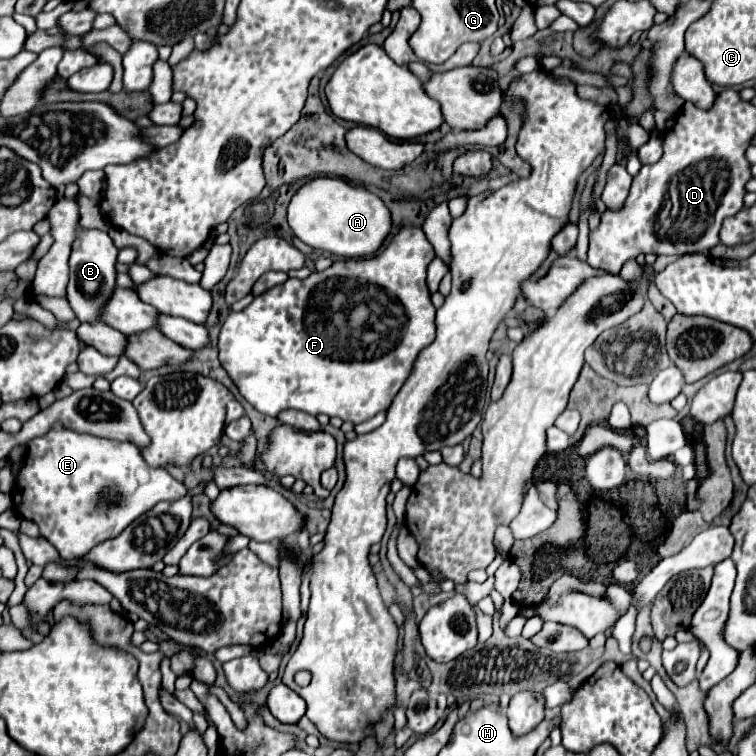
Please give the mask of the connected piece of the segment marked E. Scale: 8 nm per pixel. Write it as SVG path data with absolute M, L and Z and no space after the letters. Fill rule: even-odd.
M56 422L44 436L32 438L26 444L24 466L18 472L12 498L14 508L20 512L20 516L36 522L40 534L60 552L62 558L72 558L84 556L96 544L118 536L132 520L148 512L158 502L178 500L186 494L186 486L174 480L164 468L150 468L134 444L98 438L92 434L80 434ZM102 492L108 492L112 506L108 506L108 502L102 498Z

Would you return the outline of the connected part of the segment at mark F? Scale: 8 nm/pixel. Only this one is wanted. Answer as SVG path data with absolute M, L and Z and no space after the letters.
M404 226L390 240L390 244L384 248L382 254L376 254L372 258L362 258L362 260L340 260L340 262L334 262L328 270L324 270L324 272L312 272L306 280L288 278L284 284L274 286L274 288L266 290L260 296L254 296L254 300L250 302L250 306L246 306L244 310L230 312L228 314L228 318L224 320L224 324L220 328L220 336L218 336L218 360L224 366L224 370L228 372L230 380L238 386L240 394L258 412L268 414L268 416L278 416L282 410L294 408L294 410L308 412L312 416L318 416L318 414L324 412L328 416L338 416L342 420L350 420L354 424L360 424L360 422L376 416L378 412L386 412L388 406L392 404L394 396L398 394L398 390L402 388L402 384L406 382L406 378L410 376L416 356L428 344L432 344L434 342L434 336L436 336L436 326L434 326L436 308L430 302L430 292L428 292L428 286L426 286L426 268L434 260L434 256L436 256L434 254L434 248L426 240L422 228Z

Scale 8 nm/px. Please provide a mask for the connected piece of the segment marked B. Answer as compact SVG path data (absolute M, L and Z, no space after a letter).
M78 228L76 240L72 244L70 254L70 282L66 288L66 298L80 322L96 322L100 308L104 306L104 300L112 294L112 288L116 284L116 256L118 248L110 240L110 236L102 230L90 230L90 228Z

